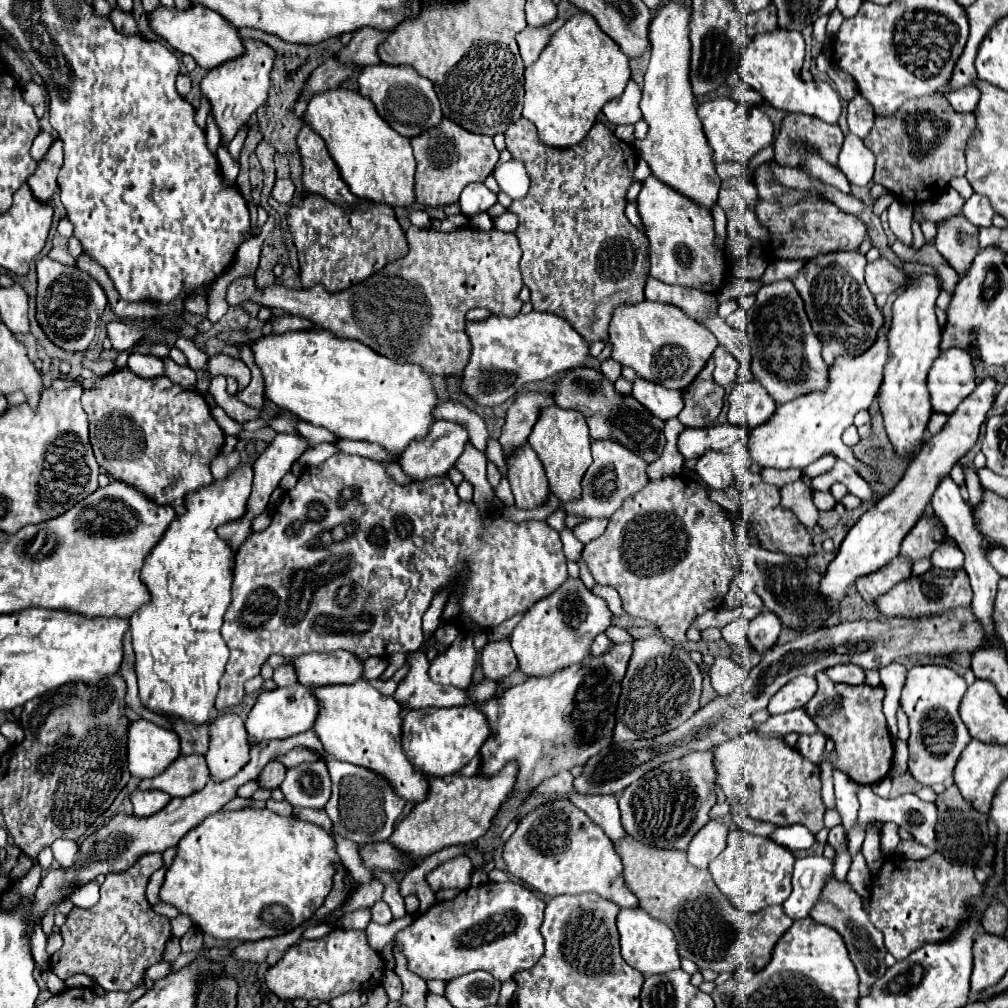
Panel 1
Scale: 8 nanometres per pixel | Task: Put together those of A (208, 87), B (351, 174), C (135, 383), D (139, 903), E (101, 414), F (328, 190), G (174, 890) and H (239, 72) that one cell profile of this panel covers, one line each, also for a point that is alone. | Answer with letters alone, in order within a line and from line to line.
A H
B
C E
D
F
G

